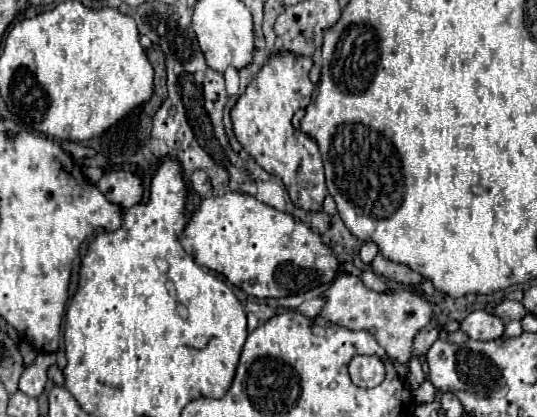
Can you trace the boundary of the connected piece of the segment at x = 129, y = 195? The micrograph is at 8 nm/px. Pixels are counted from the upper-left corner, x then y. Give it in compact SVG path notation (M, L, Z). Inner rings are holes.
M106 172L96 186L110 202L120 204L124 208L140 204L144 196L142 180L130 172Z

